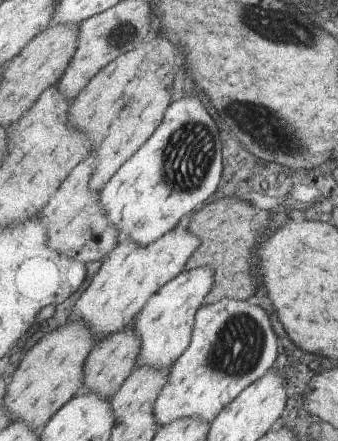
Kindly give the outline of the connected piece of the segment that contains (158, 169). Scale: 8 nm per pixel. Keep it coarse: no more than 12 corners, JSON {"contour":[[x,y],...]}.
{"contour":[[201,100],[100,191],[107,222],[147,246],[199,211],[223,178]]}

